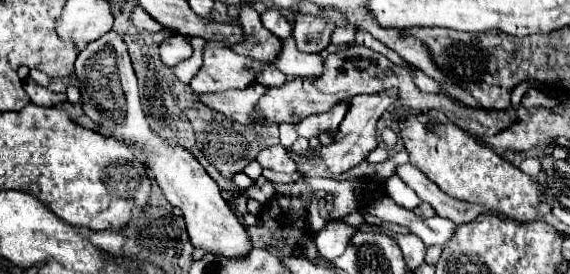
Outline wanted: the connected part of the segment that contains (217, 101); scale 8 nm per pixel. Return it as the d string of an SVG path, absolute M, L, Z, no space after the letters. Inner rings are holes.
M255 83L247 89L229 89L225 93L199 95L199 99L205 105L211 105L211 109L221 111L225 117L229 117L237 123L253 123L253 121L263 119L261 113L257 117L253 117L255 105L259 103L259 97L263 97L263 93L267 93L267 87Z

